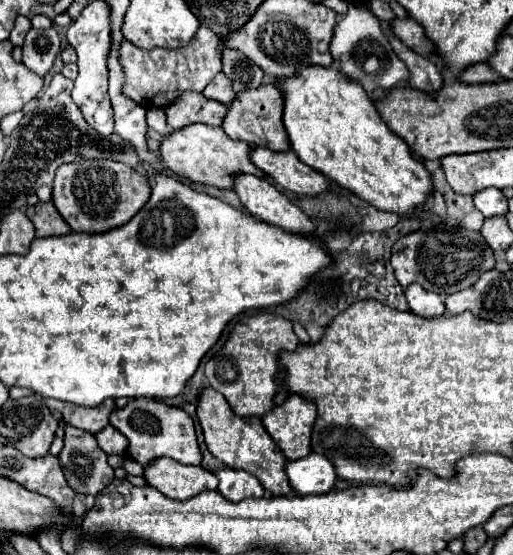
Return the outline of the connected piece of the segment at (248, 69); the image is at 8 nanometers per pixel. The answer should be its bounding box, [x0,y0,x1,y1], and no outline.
[222,50,264,92]

